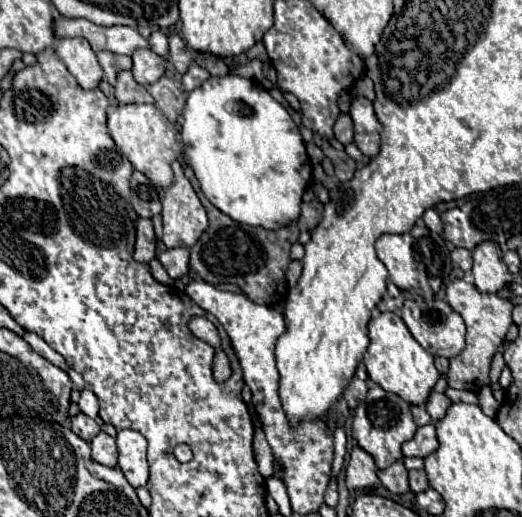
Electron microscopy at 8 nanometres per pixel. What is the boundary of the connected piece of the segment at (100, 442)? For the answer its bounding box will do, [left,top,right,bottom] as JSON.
[91,432,117,466]

